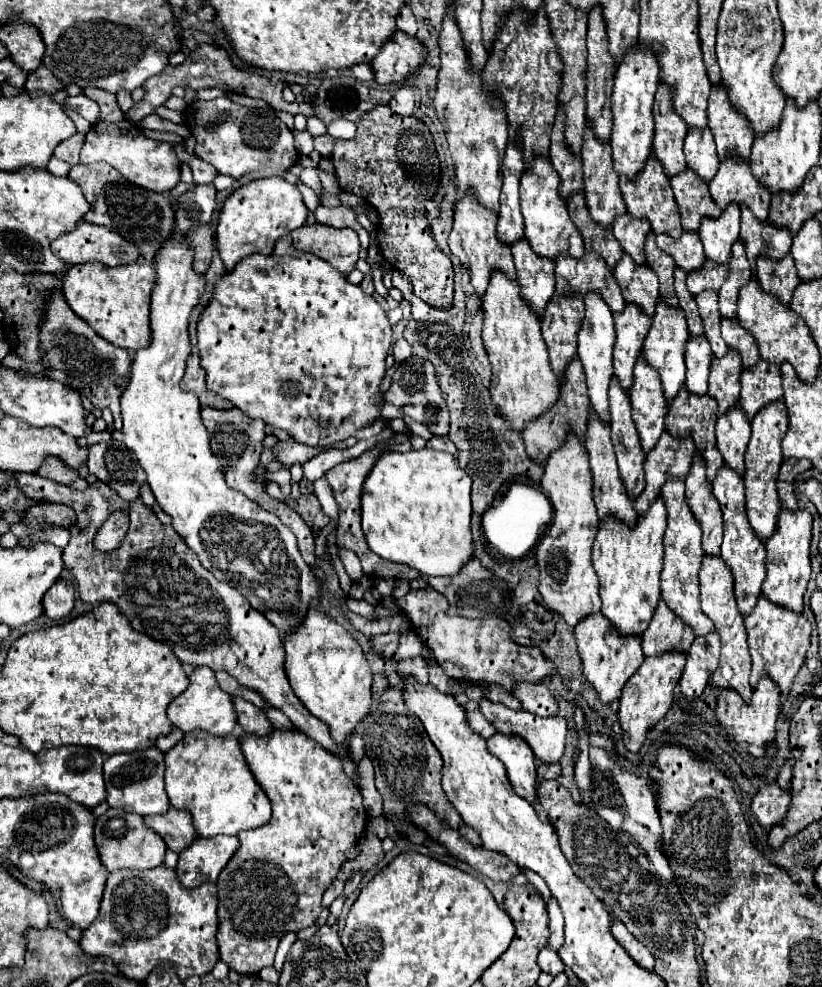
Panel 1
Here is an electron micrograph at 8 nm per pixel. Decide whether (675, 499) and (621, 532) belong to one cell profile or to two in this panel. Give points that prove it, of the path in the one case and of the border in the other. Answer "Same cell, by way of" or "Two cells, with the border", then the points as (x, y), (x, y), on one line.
Two cells, with the border (660, 494), (663, 495), (663, 499), (667, 508), (667, 528), (663, 537), (663, 568), (661, 571), (660, 578), (661, 597)

